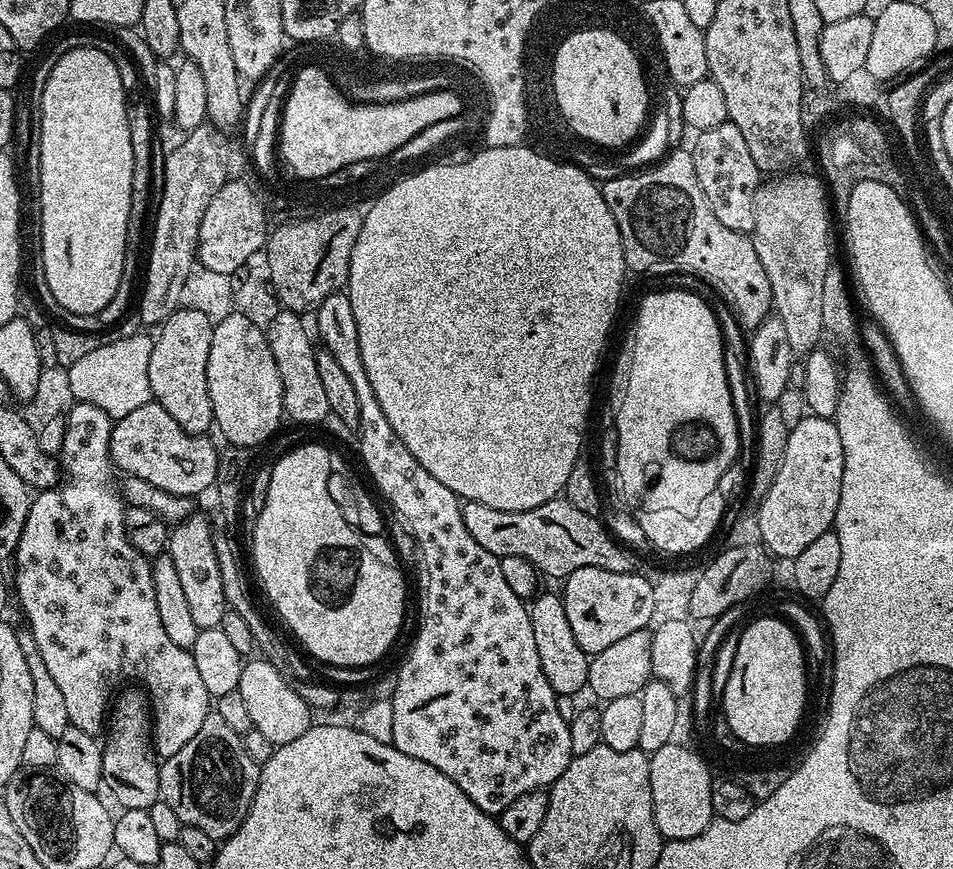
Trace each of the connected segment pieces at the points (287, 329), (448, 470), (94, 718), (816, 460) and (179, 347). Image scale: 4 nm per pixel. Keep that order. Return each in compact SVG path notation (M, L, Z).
M280 310L270 322L266 335L270 354L274 354L274 366L278 366L278 378L282 378L285 417L296 424L320 424L324 419L329 419L330 402L326 402L322 381L318 379L316 348L309 325L307 328L300 320L303 320L301 313Z
M481 147L481 152L473 154L469 160L460 160L457 164L432 164L421 172L412 172L392 184L372 204L369 212L363 213L362 230L358 234L358 242L354 242L354 250L350 254L350 270L346 291L350 298L350 306L354 310L354 322L358 322L358 346L362 348L362 366L366 366L366 378L370 378L370 386L374 388L374 398L378 398L378 406L382 406L382 414L386 414L390 426L394 426L394 434L402 438L406 450L418 458L420 465L442 486L450 489L461 501L473 500L482 502L482 506L494 506L494 510L534 510L534 506L542 506L546 502L557 499L566 486L566 478L570 478L570 470L574 470L577 460L581 459L580 428L588 424L588 411L592 408L592 379L596 376L596 367L600 364L600 355L604 352L604 343L608 340L608 331L616 320L616 311L620 308L620 291L624 288L624 276L628 267L624 261L622 238L618 234L618 222L614 222L614 214L610 214L610 206L606 206L603 196L598 194L597 181L592 181L584 170L574 170L571 163L552 159L538 153L531 147L490 148Z
M76 402L68 408L64 416L66 436L58 457L64 477L56 487L37 491L28 505L24 529L14 553L14 600L20 603L28 619L27 631L32 633L38 654L46 661L46 670L50 670L54 683L62 689L71 727L99 737L114 696L112 687L119 680L141 680L150 701L156 754L167 758L178 754L202 730L202 722L206 722L210 711L210 697L198 674L198 666L194 666L191 651L174 646L162 627L162 618L158 618L152 560L134 550L126 538L126 505L123 495L112 489L117 476L110 458L113 423L106 410L98 410L93 404Z
M808 414L802 422L798 422L798 426L791 428L782 466L779 467L769 492L759 501L756 512L758 525L761 526L759 543L773 557L796 559L798 554L802 554L802 550L806 550L806 546L810 546L810 542L815 542L819 536L826 534L835 525L838 498L842 494L843 465L842 438L838 435L835 419L827 420Z
M179 307L159 325L150 354L150 390L152 400L178 422L183 432L203 436L213 427L212 403L206 370L214 323L199 310Z

